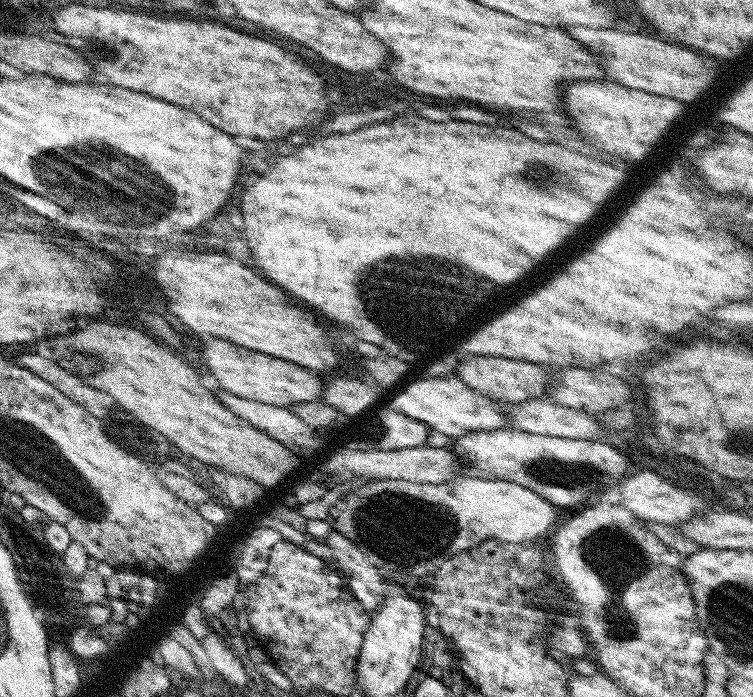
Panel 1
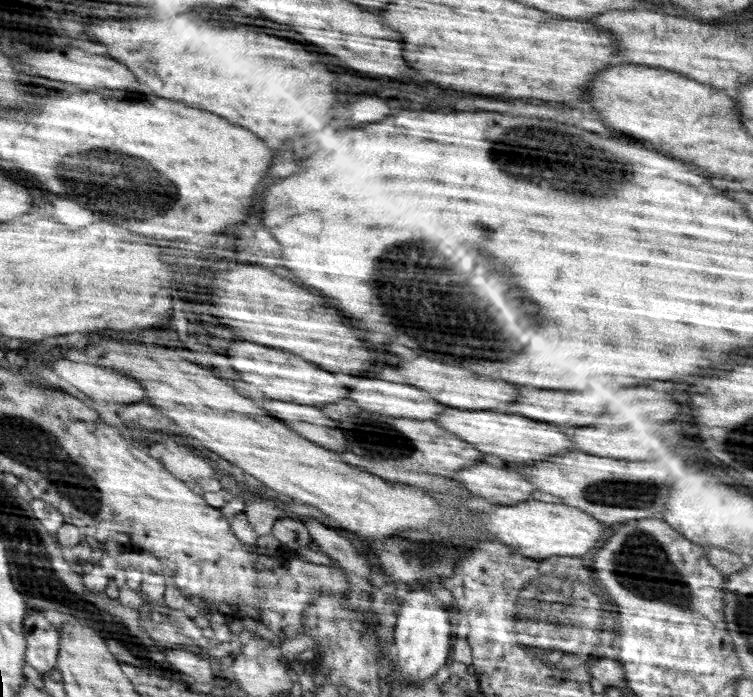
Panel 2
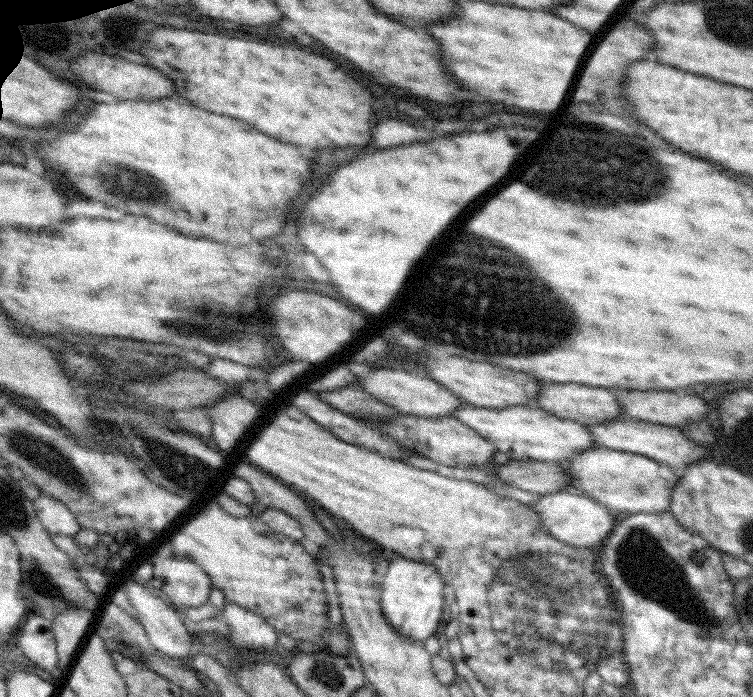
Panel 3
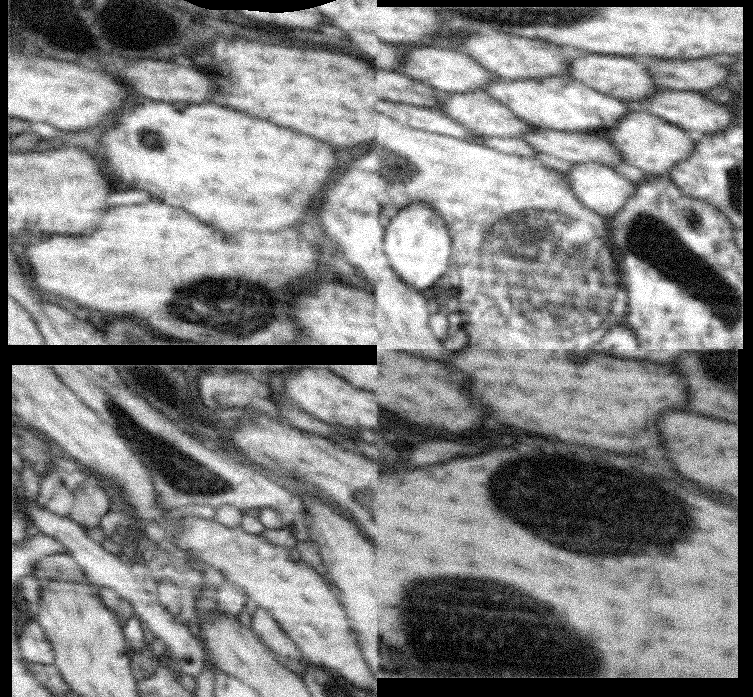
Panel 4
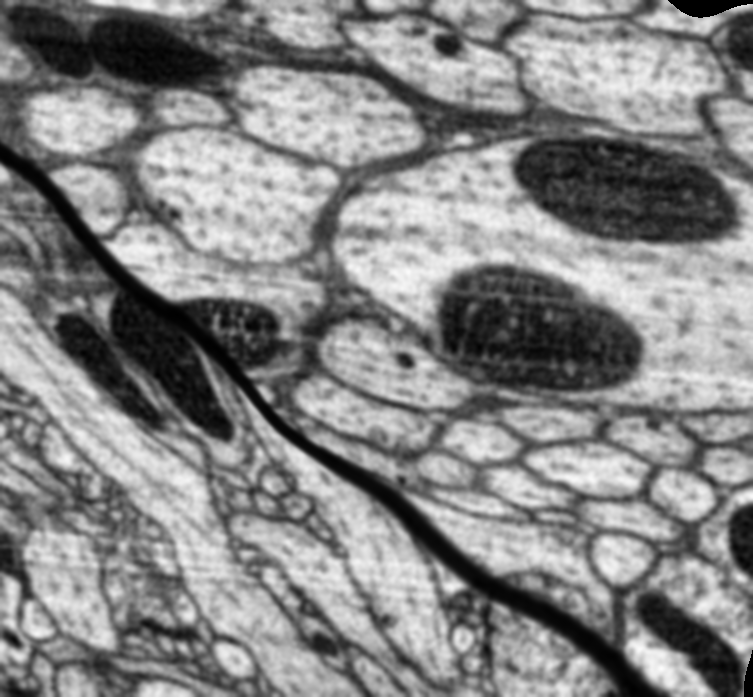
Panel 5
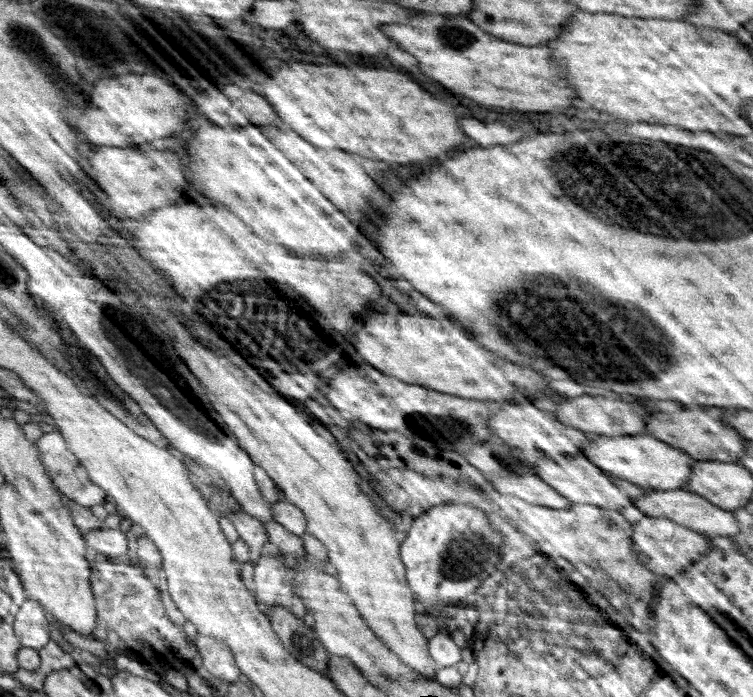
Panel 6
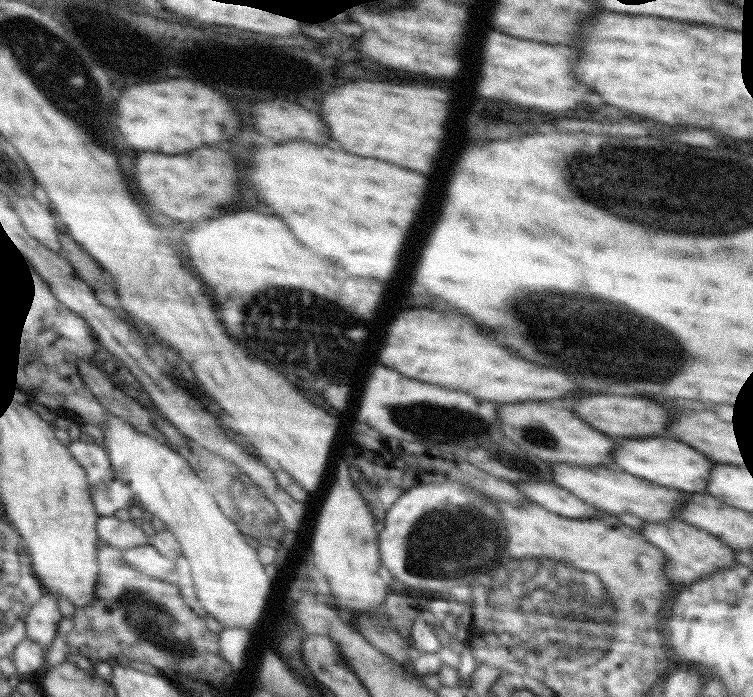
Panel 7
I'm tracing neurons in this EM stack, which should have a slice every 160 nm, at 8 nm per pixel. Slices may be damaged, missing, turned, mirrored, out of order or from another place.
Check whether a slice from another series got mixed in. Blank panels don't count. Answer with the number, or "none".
none

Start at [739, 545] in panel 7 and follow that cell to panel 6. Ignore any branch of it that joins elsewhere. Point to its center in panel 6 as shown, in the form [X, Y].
[692, 511]

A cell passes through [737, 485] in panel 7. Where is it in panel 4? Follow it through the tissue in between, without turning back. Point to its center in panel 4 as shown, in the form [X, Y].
[651, 145]

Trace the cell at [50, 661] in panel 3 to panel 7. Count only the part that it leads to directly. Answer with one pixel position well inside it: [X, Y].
[43, 623]

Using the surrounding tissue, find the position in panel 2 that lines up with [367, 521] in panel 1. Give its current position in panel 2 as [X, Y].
[389, 543]

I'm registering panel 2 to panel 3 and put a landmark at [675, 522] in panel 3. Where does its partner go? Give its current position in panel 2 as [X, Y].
[686, 532]

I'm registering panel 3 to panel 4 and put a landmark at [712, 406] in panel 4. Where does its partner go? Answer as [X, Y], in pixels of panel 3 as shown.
[714, 66]

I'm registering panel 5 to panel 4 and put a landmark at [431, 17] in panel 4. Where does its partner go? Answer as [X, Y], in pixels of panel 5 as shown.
[427, 376]

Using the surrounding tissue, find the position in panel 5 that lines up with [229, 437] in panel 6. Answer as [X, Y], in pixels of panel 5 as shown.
[237, 427]

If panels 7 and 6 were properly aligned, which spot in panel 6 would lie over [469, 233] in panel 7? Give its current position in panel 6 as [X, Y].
[503, 244]

